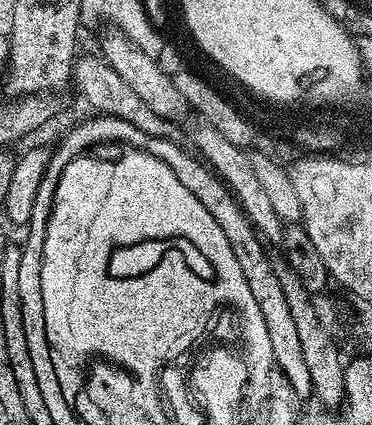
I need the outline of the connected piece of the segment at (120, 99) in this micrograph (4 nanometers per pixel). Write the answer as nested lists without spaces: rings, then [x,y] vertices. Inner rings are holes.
[[[79,54],[75,58],[72,70],[72,87],[78,90],[79,97],[91,107],[91,112],[120,117],[120,121],[128,121],[130,128],[135,132],[143,131],[143,133],[138,133],[151,140],[177,140],[179,124],[173,119],[165,119],[152,113],[152,109],[148,109],[148,105],[144,105],[144,101],[140,101],[140,96],[125,83],[124,77],[120,77],[120,73],[116,73],[116,69],[107,65],[105,59],[97,54],[94,55]]]

